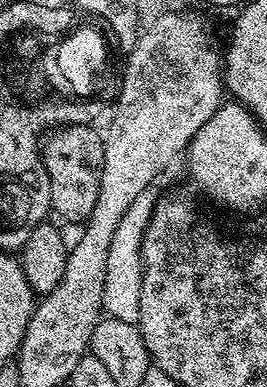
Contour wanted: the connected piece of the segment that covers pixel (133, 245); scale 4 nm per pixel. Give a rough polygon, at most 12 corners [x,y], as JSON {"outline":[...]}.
{"outline":[[150,186],[109,246],[102,311],[138,325],[145,226],[161,195]]}

